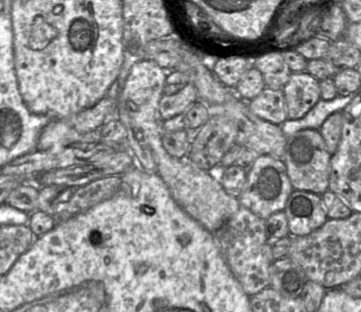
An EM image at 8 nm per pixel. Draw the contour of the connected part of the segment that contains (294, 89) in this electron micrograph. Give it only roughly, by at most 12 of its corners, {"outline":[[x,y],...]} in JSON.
{"outline":[[292,73],[282,88],[287,117],[304,117],[321,99],[319,80]]}

